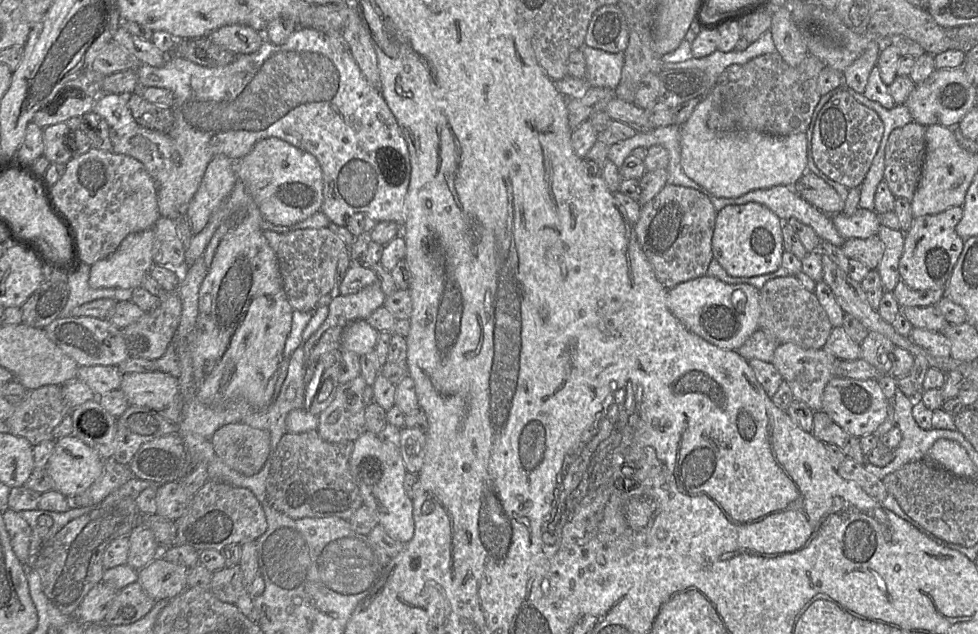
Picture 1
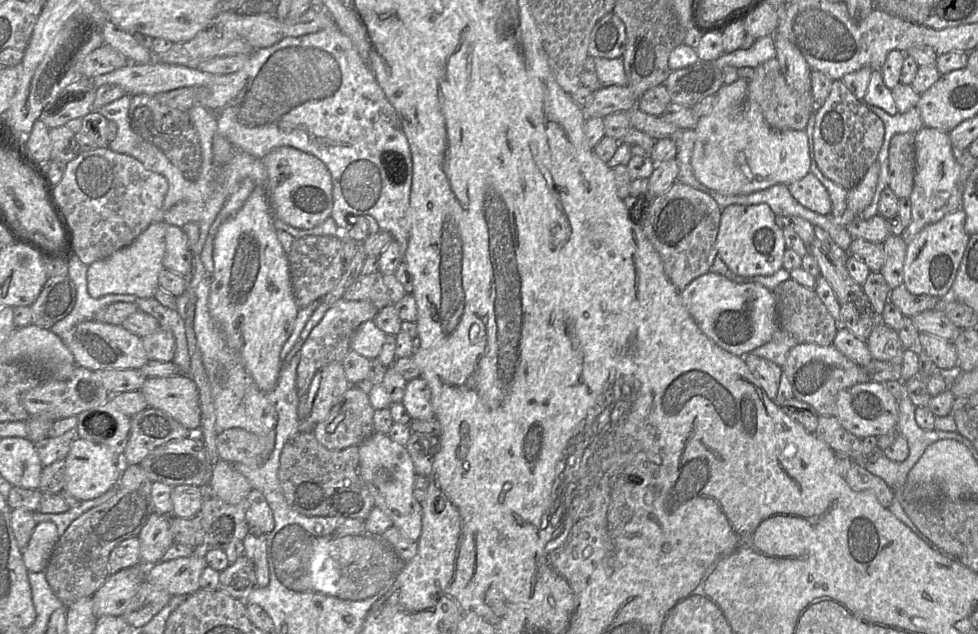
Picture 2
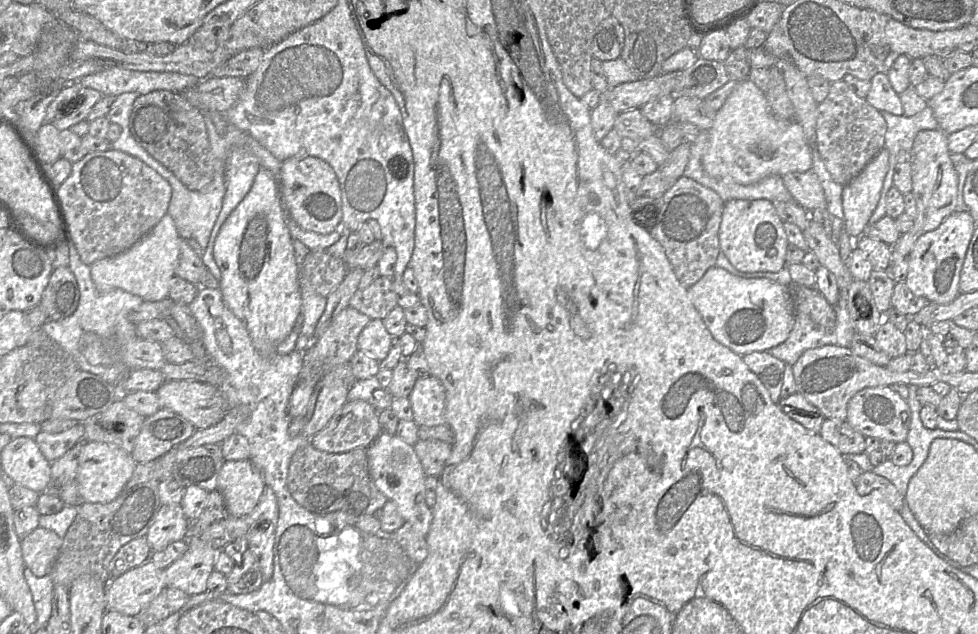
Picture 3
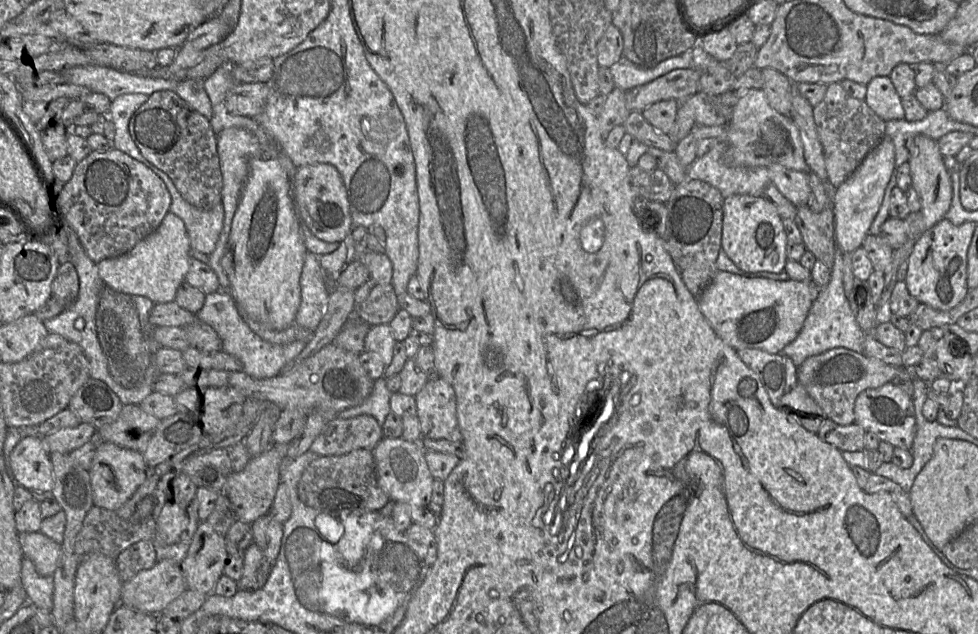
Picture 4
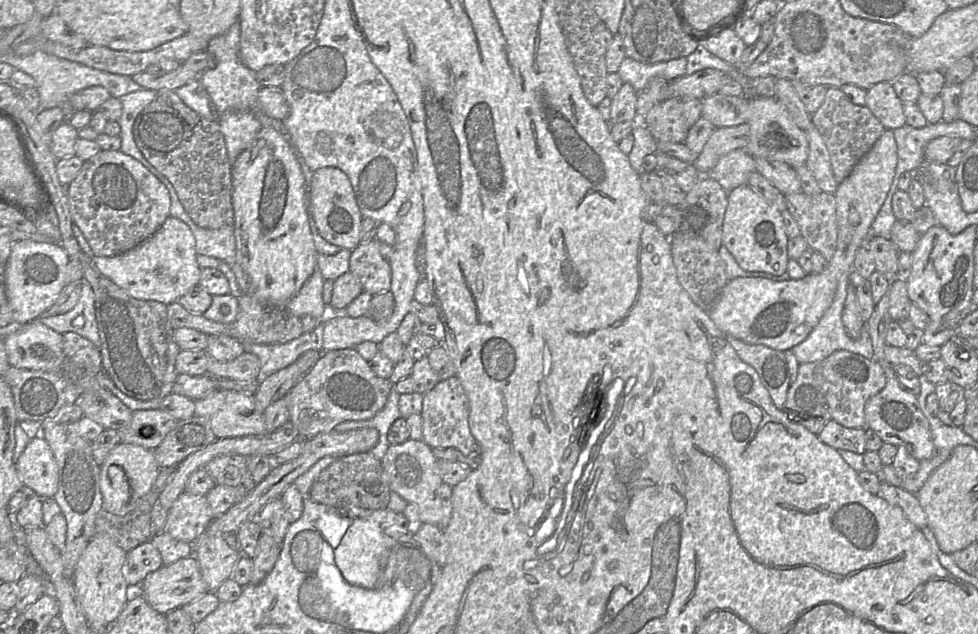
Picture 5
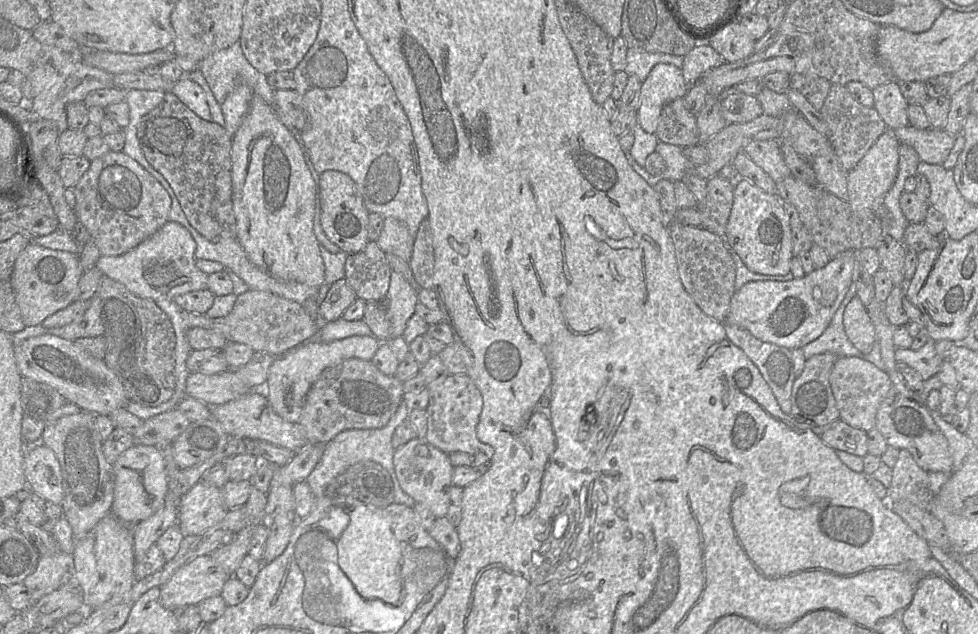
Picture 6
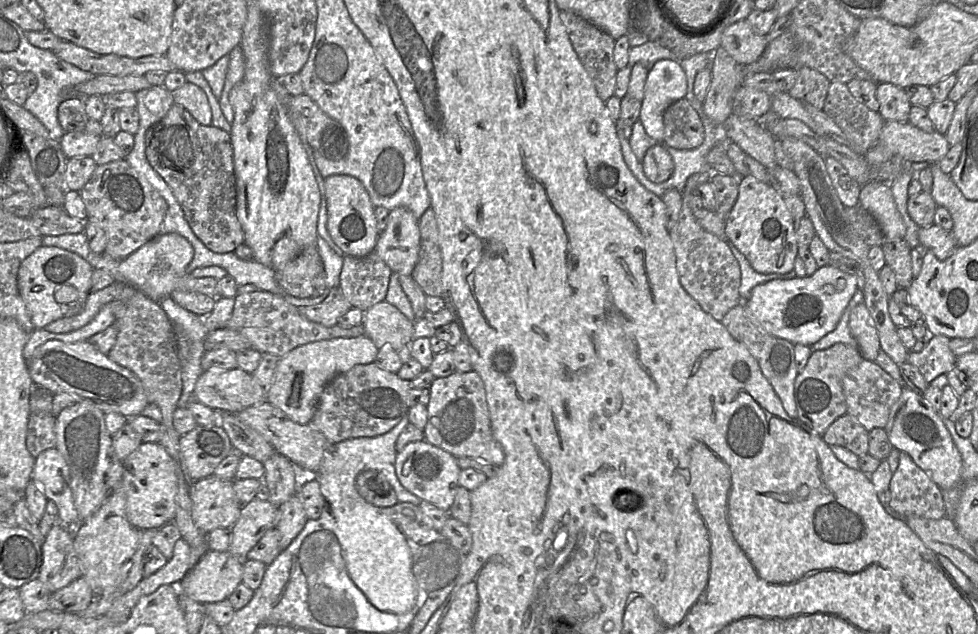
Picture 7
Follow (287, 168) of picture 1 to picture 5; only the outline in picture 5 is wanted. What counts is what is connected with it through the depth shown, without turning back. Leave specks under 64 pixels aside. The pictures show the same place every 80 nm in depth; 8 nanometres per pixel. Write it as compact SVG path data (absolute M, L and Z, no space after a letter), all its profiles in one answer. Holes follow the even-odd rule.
M323 167L313 172L310 183L310 215L319 234L341 249L353 250L360 243L363 217L358 207L351 182L336 167Z

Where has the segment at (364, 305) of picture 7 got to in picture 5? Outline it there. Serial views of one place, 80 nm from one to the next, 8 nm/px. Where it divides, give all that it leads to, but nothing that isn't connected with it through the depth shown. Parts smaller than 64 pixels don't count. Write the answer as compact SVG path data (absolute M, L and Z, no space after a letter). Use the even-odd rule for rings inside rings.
M376 239L359 243L349 259L349 271L360 281L363 291L371 295L388 292L391 287L391 266L380 254Z

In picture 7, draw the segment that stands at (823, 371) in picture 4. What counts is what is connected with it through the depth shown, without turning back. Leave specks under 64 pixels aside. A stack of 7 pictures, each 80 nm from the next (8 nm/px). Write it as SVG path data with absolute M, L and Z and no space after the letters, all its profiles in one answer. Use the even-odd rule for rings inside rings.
M863 360L849 371L842 386L847 405L846 414L855 417L868 432L887 426L891 409L900 398L903 388L878 364L868 360Z

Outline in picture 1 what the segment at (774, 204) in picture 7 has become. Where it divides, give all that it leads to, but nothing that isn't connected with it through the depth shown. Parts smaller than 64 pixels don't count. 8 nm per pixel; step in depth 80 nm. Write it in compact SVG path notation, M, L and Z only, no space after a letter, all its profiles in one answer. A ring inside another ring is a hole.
M749 202L728 205L717 212L712 237L712 253L724 270L733 277L754 277L776 272L782 267L783 221L766 206Z

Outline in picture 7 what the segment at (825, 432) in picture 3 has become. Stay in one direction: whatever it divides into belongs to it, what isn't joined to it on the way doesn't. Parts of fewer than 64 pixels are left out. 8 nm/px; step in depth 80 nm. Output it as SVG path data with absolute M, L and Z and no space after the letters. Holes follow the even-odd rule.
M848 414L835 420L822 435L829 446L841 446L858 457L868 454L869 432L859 421Z

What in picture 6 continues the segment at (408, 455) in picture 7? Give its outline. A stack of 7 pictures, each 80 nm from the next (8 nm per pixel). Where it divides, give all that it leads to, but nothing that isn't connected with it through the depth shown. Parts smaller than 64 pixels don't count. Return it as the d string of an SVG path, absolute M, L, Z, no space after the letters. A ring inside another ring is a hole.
M415 438L394 451L393 463L395 474L401 489L413 498L416 503L424 504L436 519L446 517L449 506L448 490L453 486L452 477L454 470L454 466L449 459L449 454L432 446L425 439Z

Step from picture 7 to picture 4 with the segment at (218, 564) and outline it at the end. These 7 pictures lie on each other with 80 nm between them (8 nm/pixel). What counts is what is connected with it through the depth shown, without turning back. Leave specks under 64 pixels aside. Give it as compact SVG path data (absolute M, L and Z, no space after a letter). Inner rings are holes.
M161 560L123 582L120 604L159 615L187 588L180 563Z

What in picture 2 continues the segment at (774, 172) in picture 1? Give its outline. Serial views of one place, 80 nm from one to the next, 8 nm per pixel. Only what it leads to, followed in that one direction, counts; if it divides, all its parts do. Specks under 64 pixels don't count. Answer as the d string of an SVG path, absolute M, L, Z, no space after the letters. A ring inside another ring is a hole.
M739 78L716 93L711 111L698 119L691 166L696 179L723 195L745 195L775 184L789 185L810 172L805 130L777 131L766 123L759 105L748 97L748 81Z

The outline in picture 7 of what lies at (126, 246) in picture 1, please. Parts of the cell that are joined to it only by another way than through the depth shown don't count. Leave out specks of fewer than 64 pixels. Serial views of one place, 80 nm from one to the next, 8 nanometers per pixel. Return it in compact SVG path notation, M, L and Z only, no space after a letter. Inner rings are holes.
M177 233L159 234L138 250L120 260L117 272L137 290L153 300L160 302L177 291L192 291L220 298L218 280L214 277L196 278L187 271L193 259L194 249L191 243Z

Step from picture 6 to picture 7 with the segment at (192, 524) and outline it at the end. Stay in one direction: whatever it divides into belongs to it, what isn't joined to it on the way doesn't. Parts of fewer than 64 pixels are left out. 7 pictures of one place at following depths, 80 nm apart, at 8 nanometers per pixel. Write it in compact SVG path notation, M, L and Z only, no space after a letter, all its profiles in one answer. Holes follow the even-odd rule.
M209 476L194 482L191 490L192 519L203 532L228 528L238 520L243 505L233 488L234 480Z

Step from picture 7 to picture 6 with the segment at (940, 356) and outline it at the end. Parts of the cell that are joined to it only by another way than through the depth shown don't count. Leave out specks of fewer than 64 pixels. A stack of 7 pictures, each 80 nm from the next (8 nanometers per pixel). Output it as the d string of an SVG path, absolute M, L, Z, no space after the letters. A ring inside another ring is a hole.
M929 340L919 350L896 349L895 360L899 363L905 363L916 370L923 380L935 376L943 362L935 350L935 341Z

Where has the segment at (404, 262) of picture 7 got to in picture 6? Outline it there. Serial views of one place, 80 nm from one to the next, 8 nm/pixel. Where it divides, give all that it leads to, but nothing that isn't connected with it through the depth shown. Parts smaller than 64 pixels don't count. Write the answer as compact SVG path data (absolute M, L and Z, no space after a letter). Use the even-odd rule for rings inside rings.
M387 217L376 242L384 253L391 253L405 261L410 261L414 238L401 221Z

